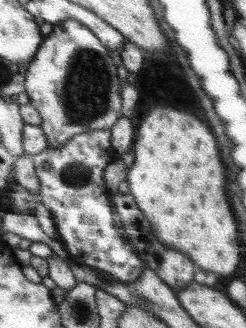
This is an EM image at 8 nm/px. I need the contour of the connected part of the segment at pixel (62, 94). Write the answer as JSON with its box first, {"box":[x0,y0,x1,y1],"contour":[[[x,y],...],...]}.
{"box":[27,20,126,148],"contour":[[[67,20],[54,24],[52,32],[45,37],[38,57],[30,65],[27,94],[30,103],[43,117],[42,127],[49,138],[49,148],[65,148],[76,136],[113,129],[126,112],[123,109],[121,77],[124,70],[115,65],[111,52],[102,39],[88,25],[77,20]]]}

